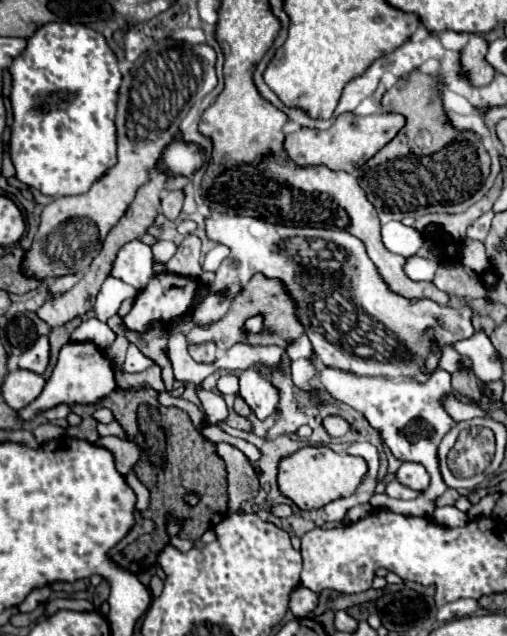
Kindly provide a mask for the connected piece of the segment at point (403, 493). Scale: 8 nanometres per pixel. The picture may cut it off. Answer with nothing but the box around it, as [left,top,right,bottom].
[386,480,420,500]

